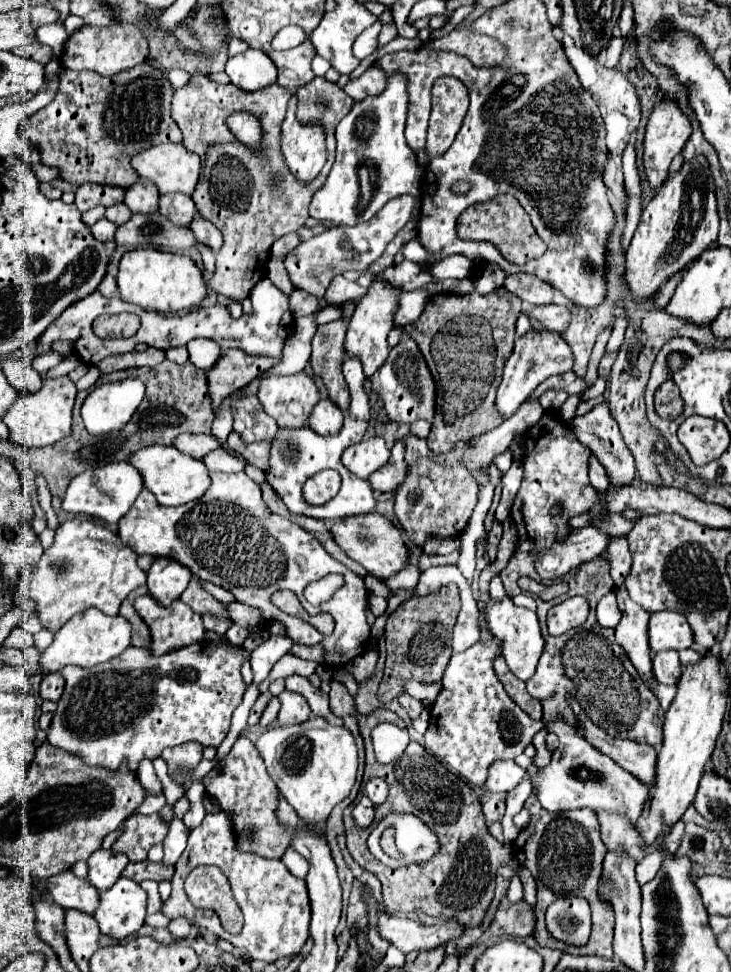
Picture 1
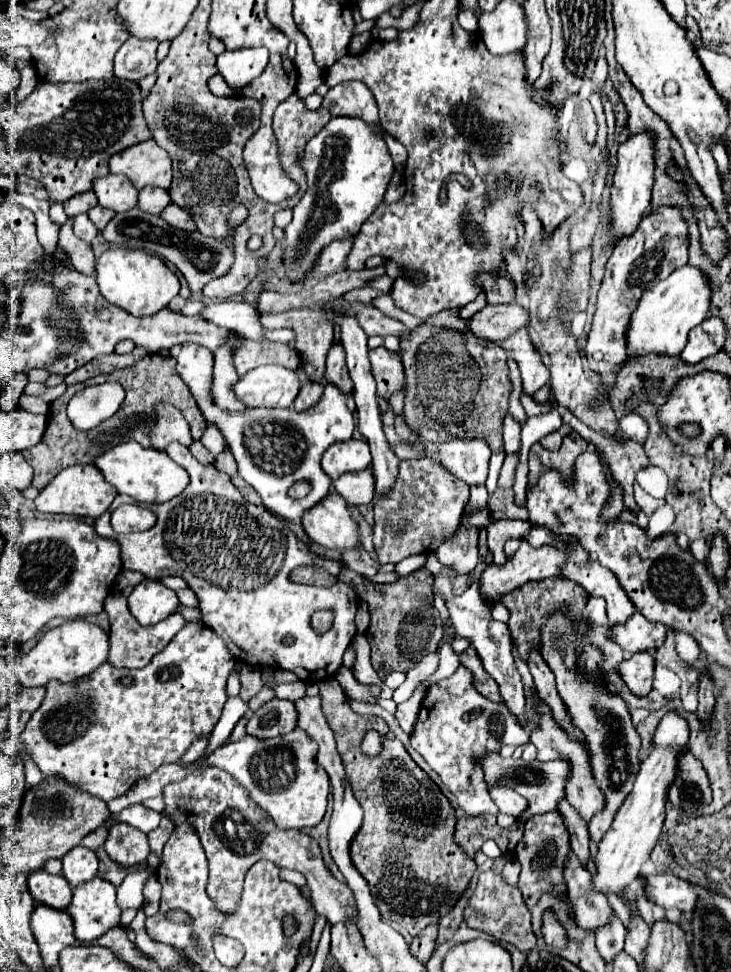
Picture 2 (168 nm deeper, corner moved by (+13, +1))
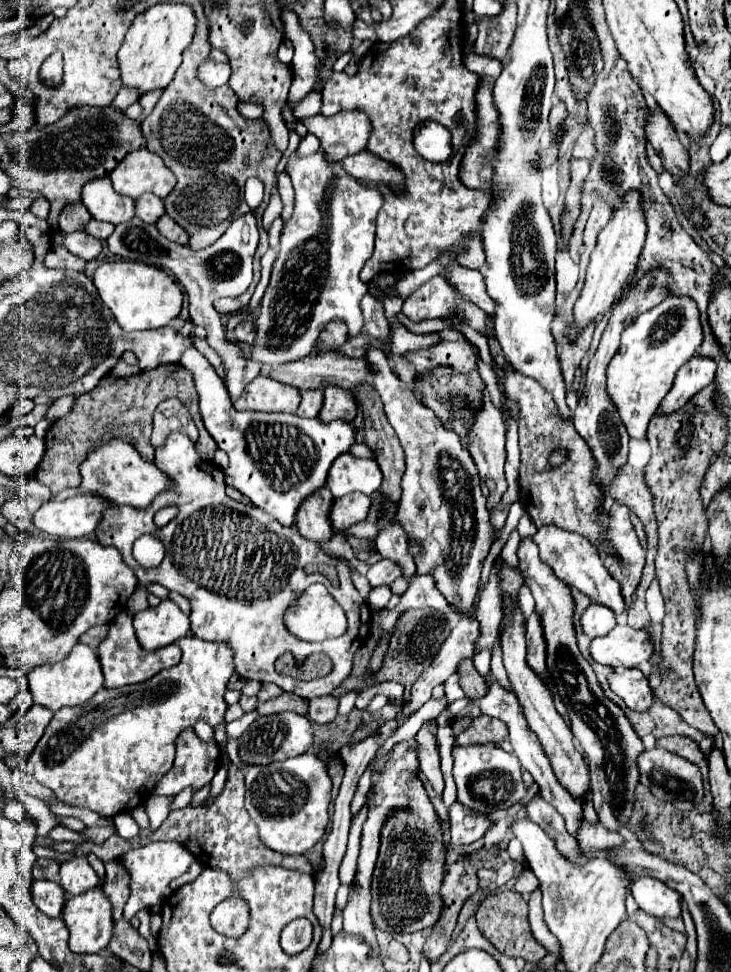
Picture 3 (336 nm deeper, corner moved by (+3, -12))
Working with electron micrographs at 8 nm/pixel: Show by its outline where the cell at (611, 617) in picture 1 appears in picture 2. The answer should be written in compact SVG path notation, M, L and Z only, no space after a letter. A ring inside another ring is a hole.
M589 598L587 606L583 610L583 618L587 618L589 622L597 622L597 624L605 626L609 622L607 614L605 614L605 600L603 598Z

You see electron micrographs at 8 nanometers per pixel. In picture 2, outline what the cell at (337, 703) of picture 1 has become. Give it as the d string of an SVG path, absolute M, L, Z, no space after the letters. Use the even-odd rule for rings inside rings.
M335 678L325 680L321 698L323 714L335 732L337 750L343 758L353 796L365 812L363 826L353 840L351 858L359 874L367 880L377 908L385 914L445 916L465 892L477 868L475 860L467 858L453 842L455 820L449 800L411 760L397 738L385 740L383 752L375 758L367 758L361 752L361 740L369 730L369 718L349 708L349 700Z

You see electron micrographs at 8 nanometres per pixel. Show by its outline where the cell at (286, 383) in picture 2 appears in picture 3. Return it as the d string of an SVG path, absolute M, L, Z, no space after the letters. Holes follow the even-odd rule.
M257 375L247 385L243 395L233 403L233 407L237 411L295 413L299 407L299 389L263 375Z

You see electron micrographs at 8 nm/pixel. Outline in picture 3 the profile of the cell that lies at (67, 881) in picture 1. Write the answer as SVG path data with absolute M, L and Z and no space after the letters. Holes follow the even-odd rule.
M33 881L31 895L37 909L49 917L59 917L59 911L63 911L63 899L67 899L63 887L55 881Z

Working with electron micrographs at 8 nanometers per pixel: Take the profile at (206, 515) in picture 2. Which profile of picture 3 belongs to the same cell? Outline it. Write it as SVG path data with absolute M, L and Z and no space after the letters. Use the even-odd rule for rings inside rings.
M171 433L163 445L163 451L161 447L155 451L155 465L165 471L177 487L159 495L147 509L127 505L109 507L95 531L97 541L101 545L113 545L121 551L123 561L137 575L139 587L159 583L169 591L185 595L191 601L191 633L207 641L227 643L233 651L235 673L243 679L275 683L287 693L295 693L303 699L331 695L333 689L337 689L351 673L355 643L361 647L361 641L365 641L371 629L371 613L351 581L351 569L345 563L335 561L341 589L335 589L325 577L319 577L319 583L331 591L333 599L347 613L349 627L347 635L341 637L341 647L321 647L319 643L295 639L295 635L283 625L283 617L299 595L315 583L303 569L313 561L323 561L323 557L331 561L331 557L327 557L319 545L303 539L295 527L281 527L281 523L271 519L265 511L227 497L223 471L213 463L203 461L185 435ZM163 507L177 507L179 513L165 527L157 527L153 523L153 515ZM147 533L157 537L167 549L163 563L153 569L143 569L131 557L133 541ZM285 651L291 651L297 661L303 661L311 653L325 653L333 661L333 669L329 675L313 681L299 681L279 675L275 671L275 661Z

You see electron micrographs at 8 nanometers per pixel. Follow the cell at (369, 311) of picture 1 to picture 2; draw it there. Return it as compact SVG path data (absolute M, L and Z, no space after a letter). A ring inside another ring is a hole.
M335 344L327 354L325 382L337 386L341 392L351 392L351 388L353 388L351 378L349 378L349 370L345 364L345 352L341 350L341 344Z

